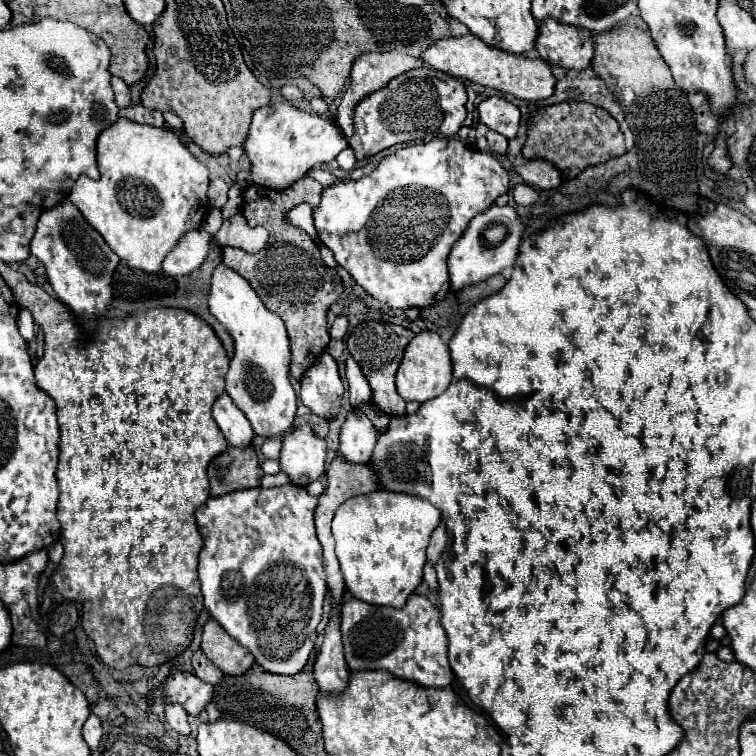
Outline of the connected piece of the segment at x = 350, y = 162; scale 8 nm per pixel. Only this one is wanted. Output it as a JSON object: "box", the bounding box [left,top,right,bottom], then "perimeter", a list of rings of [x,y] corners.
{"box":[336,148,356,170],"perimeter":[[[352,148],[342,150],[342,152],[336,156],[336,162],[338,162],[338,166],[340,166],[342,170],[352,170],[352,168],[354,168],[354,164],[356,164],[356,158],[354,158]]]}

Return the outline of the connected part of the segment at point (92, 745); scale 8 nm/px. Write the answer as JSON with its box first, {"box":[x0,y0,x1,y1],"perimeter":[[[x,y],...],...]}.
{"box":[82,714,102,750],"perimeter":[[[90,714],[86,724],[84,724],[84,730],[82,730],[82,736],[84,736],[84,742],[88,744],[90,750],[96,750],[100,740],[102,740],[102,724],[100,724],[100,718]]]}

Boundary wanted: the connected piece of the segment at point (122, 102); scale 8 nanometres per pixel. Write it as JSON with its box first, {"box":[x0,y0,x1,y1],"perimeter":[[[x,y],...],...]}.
{"box":[112,76,132,108],"perimeter":[[[114,76],[112,78],[112,90],[116,94],[116,106],[118,108],[126,108],[126,106],[132,106],[132,98],[130,98],[130,88],[124,84],[122,78]]]}

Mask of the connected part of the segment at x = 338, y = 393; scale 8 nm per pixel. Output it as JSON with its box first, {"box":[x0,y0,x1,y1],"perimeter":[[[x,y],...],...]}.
{"box":[300,352,344,420],"perimeter":[[[324,352],[302,376],[300,398],[320,418],[334,420],[340,414],[344,386],[338,376],[336,360]]]}

